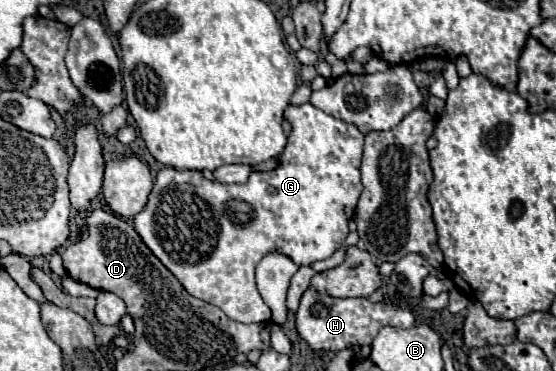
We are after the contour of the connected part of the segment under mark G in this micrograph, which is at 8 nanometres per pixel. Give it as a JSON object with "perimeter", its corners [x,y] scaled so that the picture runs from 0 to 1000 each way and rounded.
{"perimeter":[[[561,280],[518,286],[511,318],[525,334],[525,356],[496,458],[457,464],[442,496],[396,496],[371,485],[356,458],[291,453],[266,528],[266,550],[241,582],[241,620],[252,631],[255,652],[324,755],[324,765],[349,803],[392,825],[410,857],[435,873],[486,868],[489,852],[457,760],[457,722],[471,690],[489,674],[507,674],[518,679],[536,717],[558,717],[568,701],[594,695],[619,663],[626,588],[637,577],[651,518],[647,431],[655,367],[640,340],[579,302]]]}

